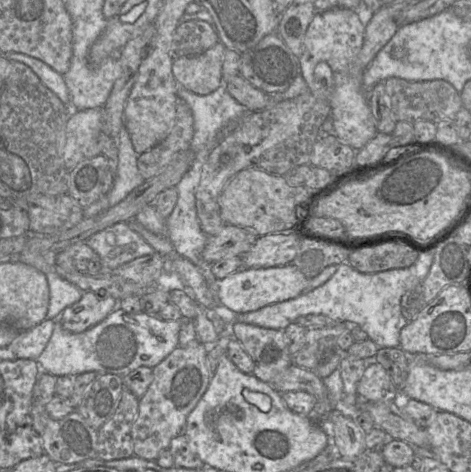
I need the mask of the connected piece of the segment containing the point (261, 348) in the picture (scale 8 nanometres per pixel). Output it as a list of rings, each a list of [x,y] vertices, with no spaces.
[[[242,322],[232,325],[235,338],[254,363],[252,374],[268,383],[276,374],[292,364],[284,331],[258,327]]]

